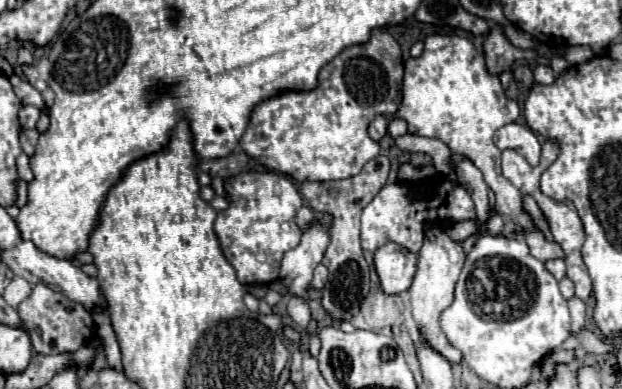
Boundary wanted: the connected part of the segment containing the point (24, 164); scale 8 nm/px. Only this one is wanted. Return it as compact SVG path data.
M22 153L22 155L18 157L18 175L20 175L20 179L26 181L26 183L30 183L32 177L34 177L32 171L30 171L30 159L28 159L26 153Z

